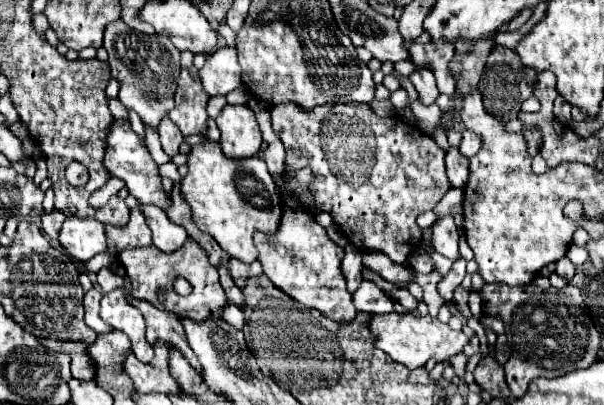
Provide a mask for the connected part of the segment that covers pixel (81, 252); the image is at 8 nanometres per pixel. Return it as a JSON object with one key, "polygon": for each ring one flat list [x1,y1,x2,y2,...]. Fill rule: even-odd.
{"polygon":[[76,215,66,217,58,241,62,249,80,261,88,261,94,255,106,251,106,237,104,237,104,225,96,219,82,219]]}

